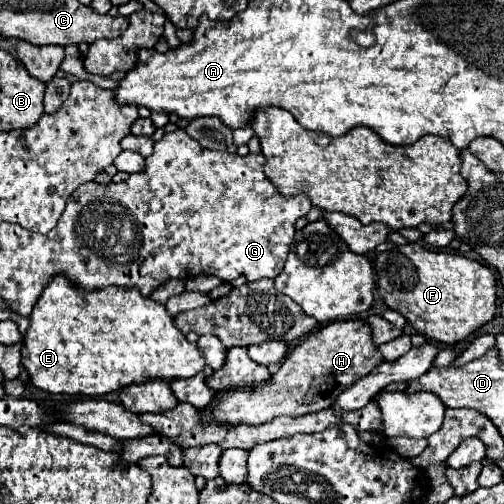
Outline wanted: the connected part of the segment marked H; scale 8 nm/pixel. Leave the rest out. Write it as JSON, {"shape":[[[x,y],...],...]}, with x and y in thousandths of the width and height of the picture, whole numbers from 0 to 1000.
{"shape":[[[718,631],[655,639],[651,647],[607,667],[599,683],[563,710],[556,734],[536,754],[504,770],[433,782],[433,802],[417,802],[417,810],[401,813],[401,829],[456,845],[512,845],[552,825],[603,825],[615,817],[635,817],[655,810],[675,778],[734,742],[754,718],[762,718],[762,706],[750,698],[750,687],[738,675],[730,639]]]}

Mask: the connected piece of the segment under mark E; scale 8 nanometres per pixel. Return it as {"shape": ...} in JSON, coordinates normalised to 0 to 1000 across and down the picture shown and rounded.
{"shape":[[[111,548],[60,623],[44,722],[71,770],[143,786],[206,786],[298,750],[381,750],[409,726],[409,714],[397,690],[345,651],[341,635],[325,603],[286,591],[274,575],[218,567],[171,579],[147,571],[127,548]]]}

